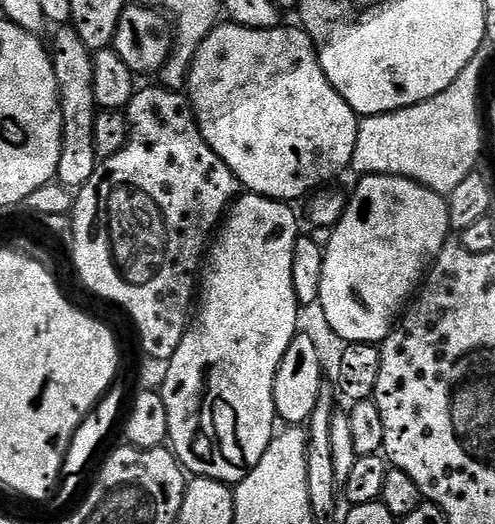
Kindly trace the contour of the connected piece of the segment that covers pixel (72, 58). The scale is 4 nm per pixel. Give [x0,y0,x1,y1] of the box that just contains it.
[51,28,98,192]

